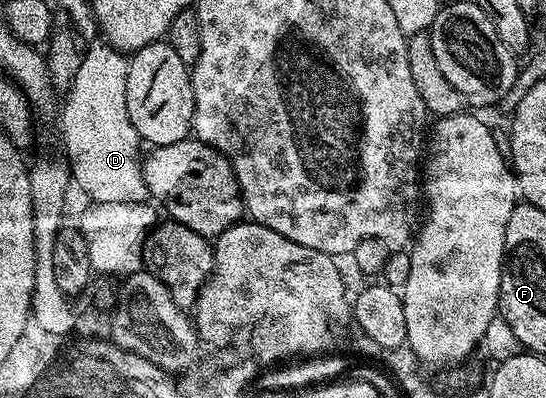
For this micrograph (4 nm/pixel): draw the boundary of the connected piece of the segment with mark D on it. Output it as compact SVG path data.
M105 42L89 45L82 64L75 73L73 82L63 95L64 107L60 110L60 138L64 141L64 154L72 169L72 178L93 203L104 202L145 202L149 199L142 161L142 139L129 118L126 108L127 57Z

